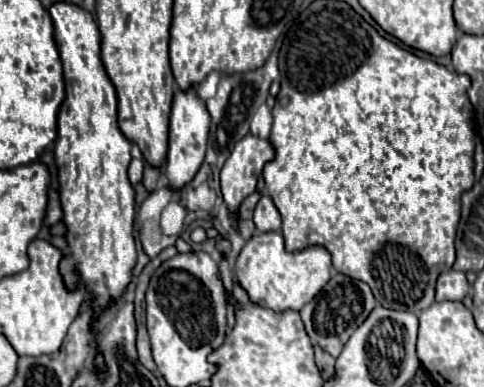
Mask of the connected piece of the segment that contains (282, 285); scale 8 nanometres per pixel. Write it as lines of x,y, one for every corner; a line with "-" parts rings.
266,232
252,236
248,244
242,248
238,260
236,260
236,278
240,280
240,286
250,294
250,300
266,306
274,312
284,310
300,310
304,304
308,304
322,286
330,280
330,252
324,246
308,246
304,250
286,252
284,238
280,232

